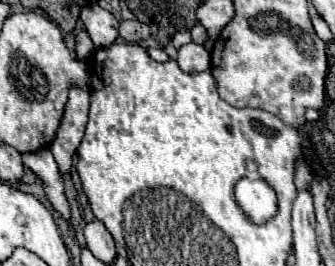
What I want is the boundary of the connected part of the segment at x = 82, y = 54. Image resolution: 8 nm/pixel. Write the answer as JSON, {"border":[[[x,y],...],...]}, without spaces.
{"border":[[[82,30],[80,34],[76,34],[76,54],[80,60],[86,60],[92,52],[94,52],[94,44],[92,44],[88,32]]]}

